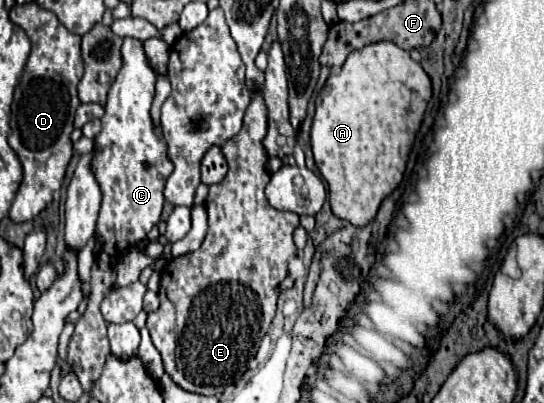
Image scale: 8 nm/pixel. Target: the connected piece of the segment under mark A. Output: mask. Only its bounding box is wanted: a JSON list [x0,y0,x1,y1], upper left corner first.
[312,41,432,225]

